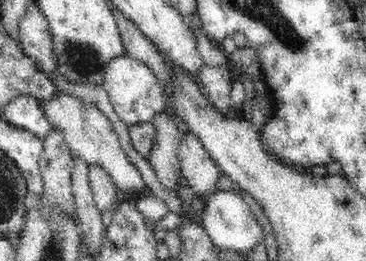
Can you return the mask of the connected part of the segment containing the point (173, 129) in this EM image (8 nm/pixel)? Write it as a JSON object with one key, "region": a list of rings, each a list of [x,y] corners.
{"region":[[[169,111],[156,116],[153,123],[157,126],[157,139],[146,159],[164,188],[174,190],[181,199],[181,182],[184,178],[176,142],[184,128]]]}

